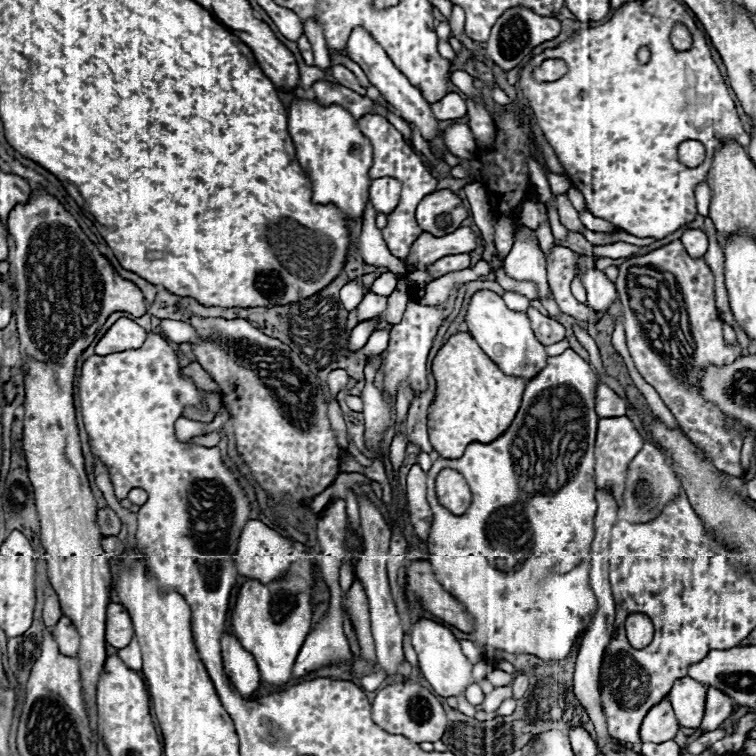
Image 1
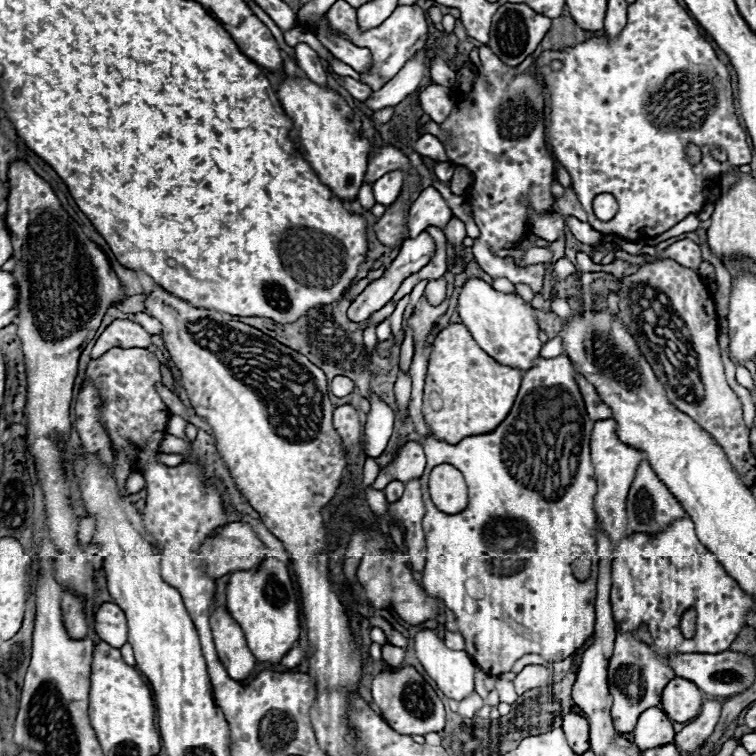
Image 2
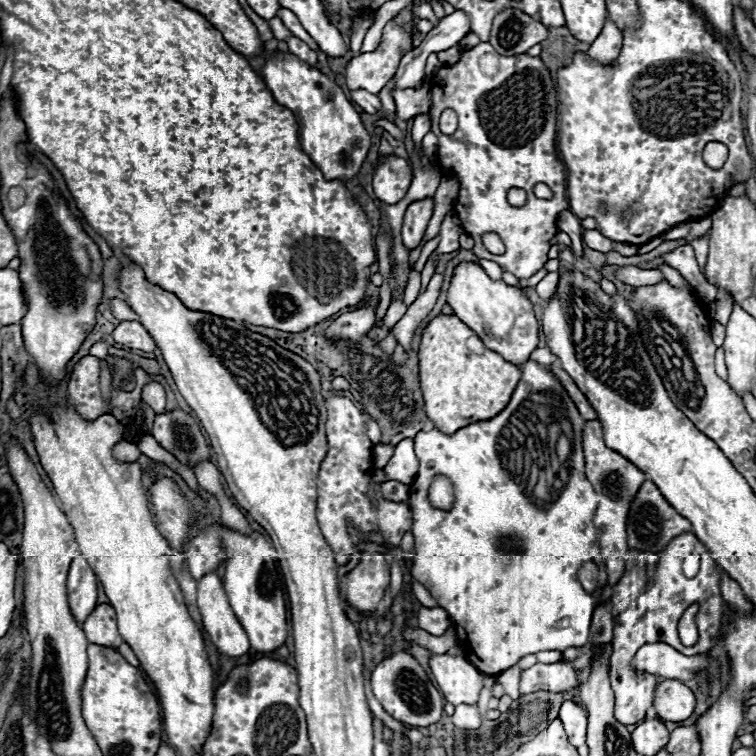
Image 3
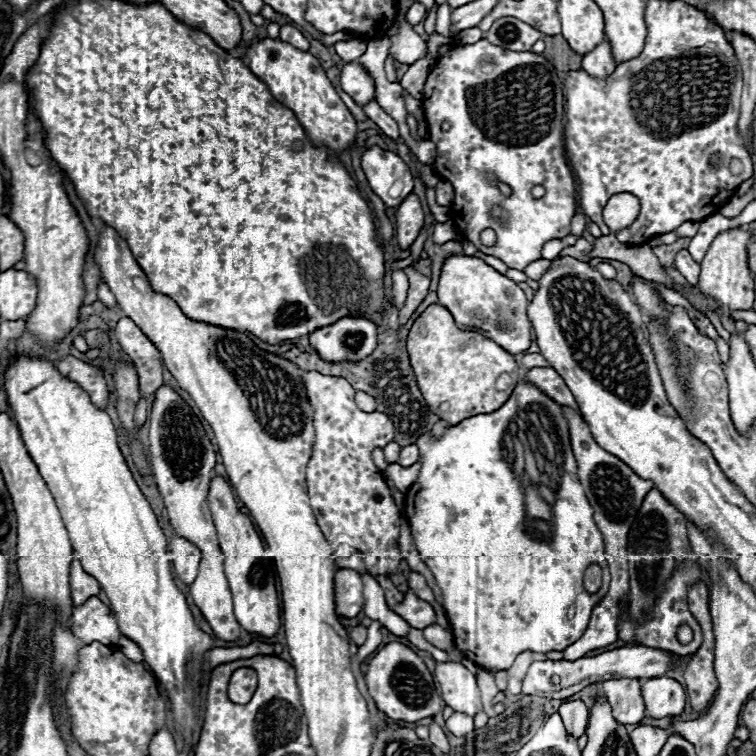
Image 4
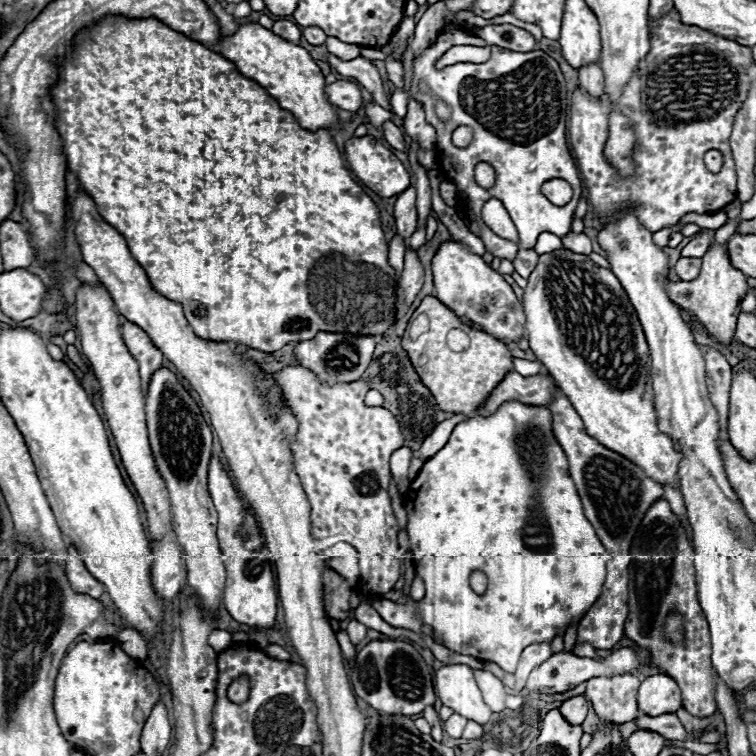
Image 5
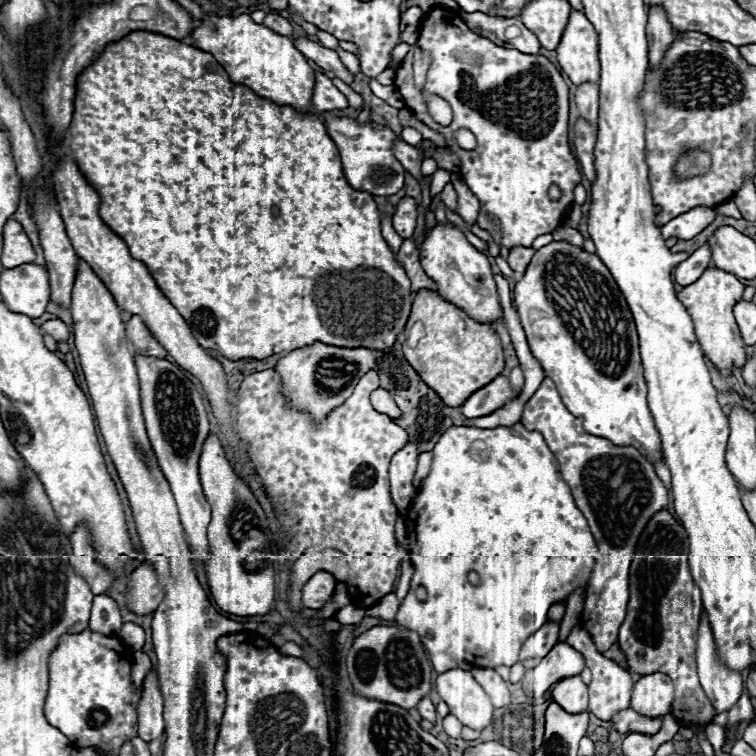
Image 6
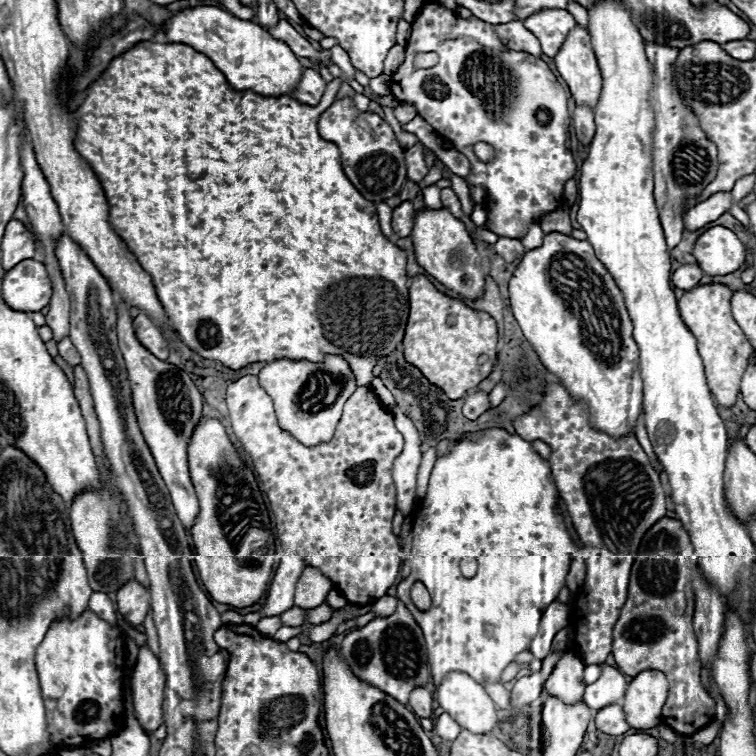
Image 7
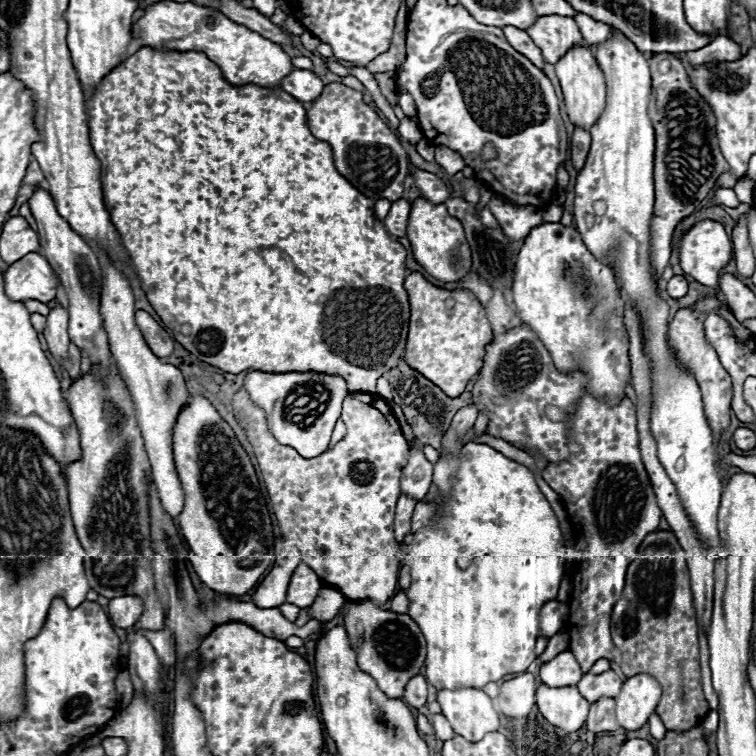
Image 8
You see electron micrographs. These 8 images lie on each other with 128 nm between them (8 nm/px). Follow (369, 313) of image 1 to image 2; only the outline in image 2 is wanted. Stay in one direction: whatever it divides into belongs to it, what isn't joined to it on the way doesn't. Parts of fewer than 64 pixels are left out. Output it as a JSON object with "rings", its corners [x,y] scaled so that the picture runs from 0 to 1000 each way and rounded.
{"rings":[[[553,360],[550,362],[545,362],[545,365],[540,365],[534,373],[532,373],[532,378],[529,378],[529,384],[521,389],[521,397],[526,399],[532,392],[537,392],[537,389],[542,389],[545,386],[545,381],[550,378],[550,373],[553,373]]]}

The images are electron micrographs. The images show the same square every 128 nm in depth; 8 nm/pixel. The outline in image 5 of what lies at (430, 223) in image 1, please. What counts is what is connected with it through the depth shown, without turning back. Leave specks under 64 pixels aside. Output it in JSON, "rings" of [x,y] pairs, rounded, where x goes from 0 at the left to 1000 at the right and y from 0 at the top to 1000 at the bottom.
{"rings":[[[540,249],[534,251],[524,270],[521,270],[521,288],[524,288],[524,304],[532,315],[542,315],[550,304],[550,251]]]}

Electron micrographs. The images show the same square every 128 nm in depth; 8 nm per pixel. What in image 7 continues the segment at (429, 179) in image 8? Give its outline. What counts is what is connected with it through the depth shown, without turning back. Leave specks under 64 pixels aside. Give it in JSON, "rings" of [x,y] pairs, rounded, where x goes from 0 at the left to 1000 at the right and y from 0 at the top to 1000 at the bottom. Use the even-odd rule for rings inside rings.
{"rings":[[[550,190],[537,198],[537,222],[540,222],[540,238],[545,238],[550,243],[556,243],[561,238],[561,233],[566,230],[566,220],[561,214],[558,190]],[[558,249],[558,257],[561,257],[563,275],[585,275],[582,249]]]}

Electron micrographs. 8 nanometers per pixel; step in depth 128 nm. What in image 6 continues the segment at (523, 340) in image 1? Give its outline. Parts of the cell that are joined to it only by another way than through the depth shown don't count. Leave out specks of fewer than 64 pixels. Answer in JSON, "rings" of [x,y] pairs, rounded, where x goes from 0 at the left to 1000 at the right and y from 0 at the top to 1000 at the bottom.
{"rings":[[[577,296],[563,307],[556,328],[556,349],[561,360],[579,376],[579,389],[606,407],[616,410],[627,423],[638,429],[651,429],[661,421],[661,399],[656,386],[656,373],[648,357],[646,341],[630,331],[614,312],[614,307],[601,296]]]}

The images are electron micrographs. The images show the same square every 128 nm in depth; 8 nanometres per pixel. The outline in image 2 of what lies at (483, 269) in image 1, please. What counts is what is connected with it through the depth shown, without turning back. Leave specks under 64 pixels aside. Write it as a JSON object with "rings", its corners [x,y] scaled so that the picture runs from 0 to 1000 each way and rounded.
{"rings":[[[569,370],[563,378],[561,392],[566,392],[566,397],[571,397],[571,402],[582,402],[590,394],[590,376],[587,370]]]}

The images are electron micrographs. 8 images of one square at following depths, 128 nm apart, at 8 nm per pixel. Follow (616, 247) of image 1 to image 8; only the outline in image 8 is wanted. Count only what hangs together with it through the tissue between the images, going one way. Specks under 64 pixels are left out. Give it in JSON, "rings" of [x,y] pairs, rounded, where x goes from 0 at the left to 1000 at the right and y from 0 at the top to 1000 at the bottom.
{"rings":[[[892,365],[892,368],[886,368],[886,373],[884,373],[884,378],[881,378],[881,386],[884,386],[889,394],[905,392],[907,384],[910,384],[910,373],[905,370],[905,365]]]}

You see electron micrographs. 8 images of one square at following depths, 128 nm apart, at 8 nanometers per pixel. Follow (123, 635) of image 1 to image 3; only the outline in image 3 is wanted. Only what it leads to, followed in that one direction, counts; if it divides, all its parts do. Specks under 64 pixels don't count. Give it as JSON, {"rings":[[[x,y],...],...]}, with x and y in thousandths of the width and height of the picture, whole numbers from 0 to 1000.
{"rings":[[[130,799],[116,812],[116,817],[108,823],[108,833],[122,852],[146,854],[146,857],[153,857],[153,852],[161,852],[161,844],[153,831],[153,810],[143,799]]]}

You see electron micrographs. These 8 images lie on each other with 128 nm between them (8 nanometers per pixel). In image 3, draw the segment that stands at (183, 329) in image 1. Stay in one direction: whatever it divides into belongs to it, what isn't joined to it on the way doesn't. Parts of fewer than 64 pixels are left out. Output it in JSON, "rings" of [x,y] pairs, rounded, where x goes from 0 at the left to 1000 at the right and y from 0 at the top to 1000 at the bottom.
{"rings":[[[146,394],[143,402],[146,402],[146,413],[151,415],[153,423],[183,423],[183,418],[169,407],[169,402],[164,397]]]}

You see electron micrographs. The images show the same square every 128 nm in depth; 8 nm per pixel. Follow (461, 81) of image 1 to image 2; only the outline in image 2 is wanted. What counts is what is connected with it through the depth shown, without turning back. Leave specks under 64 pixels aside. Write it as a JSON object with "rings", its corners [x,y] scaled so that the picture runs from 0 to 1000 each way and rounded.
{"rings":[[[582,74],[571,77],[569,101],[571,101],[574,111],[585,111],[585,114],[593,114],[593,116],[601,114],[601,106],[603,106],[603,95]]]}

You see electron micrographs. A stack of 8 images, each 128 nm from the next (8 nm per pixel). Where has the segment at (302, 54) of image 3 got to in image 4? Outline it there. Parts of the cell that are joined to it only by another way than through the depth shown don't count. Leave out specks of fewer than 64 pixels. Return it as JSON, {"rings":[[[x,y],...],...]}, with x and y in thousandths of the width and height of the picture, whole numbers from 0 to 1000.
{"rings":[[[386,32],[370,34],[370,53],[386,58],[394,66],[407,66],[407,61],[410,61],[407,53],[405,53],[405,48],[392,34],[386,34]]]}

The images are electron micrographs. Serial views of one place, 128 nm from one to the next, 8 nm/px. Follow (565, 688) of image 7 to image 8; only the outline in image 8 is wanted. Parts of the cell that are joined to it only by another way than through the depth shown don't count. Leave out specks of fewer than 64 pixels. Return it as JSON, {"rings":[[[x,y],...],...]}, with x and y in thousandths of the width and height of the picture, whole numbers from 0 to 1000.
{"rings":[[[754,860],[741,862],[730,873],[720,876],[714,881],[714,897],[720,905],[730,910],[746,910],[746,907],[762,907],[767,902],[770,886]]]}

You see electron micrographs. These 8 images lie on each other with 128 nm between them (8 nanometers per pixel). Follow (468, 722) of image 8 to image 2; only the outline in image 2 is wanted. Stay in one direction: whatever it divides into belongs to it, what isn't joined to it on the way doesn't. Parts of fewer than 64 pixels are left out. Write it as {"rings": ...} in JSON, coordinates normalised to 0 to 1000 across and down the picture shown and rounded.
{"rings":[[[556,833],[550,839],[550,868],[593,923],[608,929],[627,915],[630,878],[614,860],[595,860],[574,836]]]}

